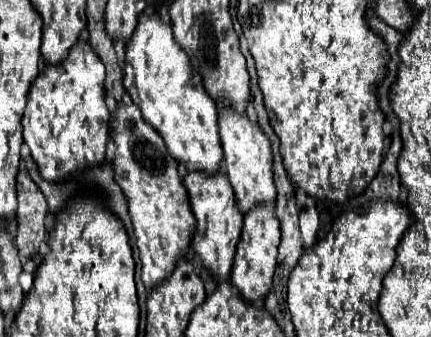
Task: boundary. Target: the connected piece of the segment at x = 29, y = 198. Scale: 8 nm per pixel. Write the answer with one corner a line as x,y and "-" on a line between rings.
26,170
18,172
18,210
16,210
16,246
20,256
32,258
40,244
46,238
44,216
48,212
48,204
40,188
32,182

